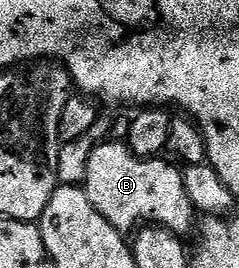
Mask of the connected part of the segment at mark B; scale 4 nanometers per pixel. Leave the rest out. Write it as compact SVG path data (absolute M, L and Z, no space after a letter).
M123 141L99 143L87 159L87 176L81 180L81 186L97 213L101 213L113 229L131 233L140 225L152 223L183 237L191 226L196 226L197 212L186 192L183 171L174 162L165 160L163 157L139 159Z

